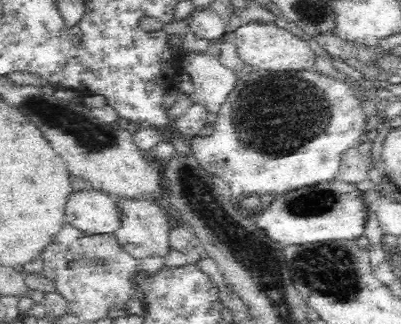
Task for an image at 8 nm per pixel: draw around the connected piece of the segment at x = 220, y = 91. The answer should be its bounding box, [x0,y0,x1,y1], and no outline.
[182,52,239,114]

